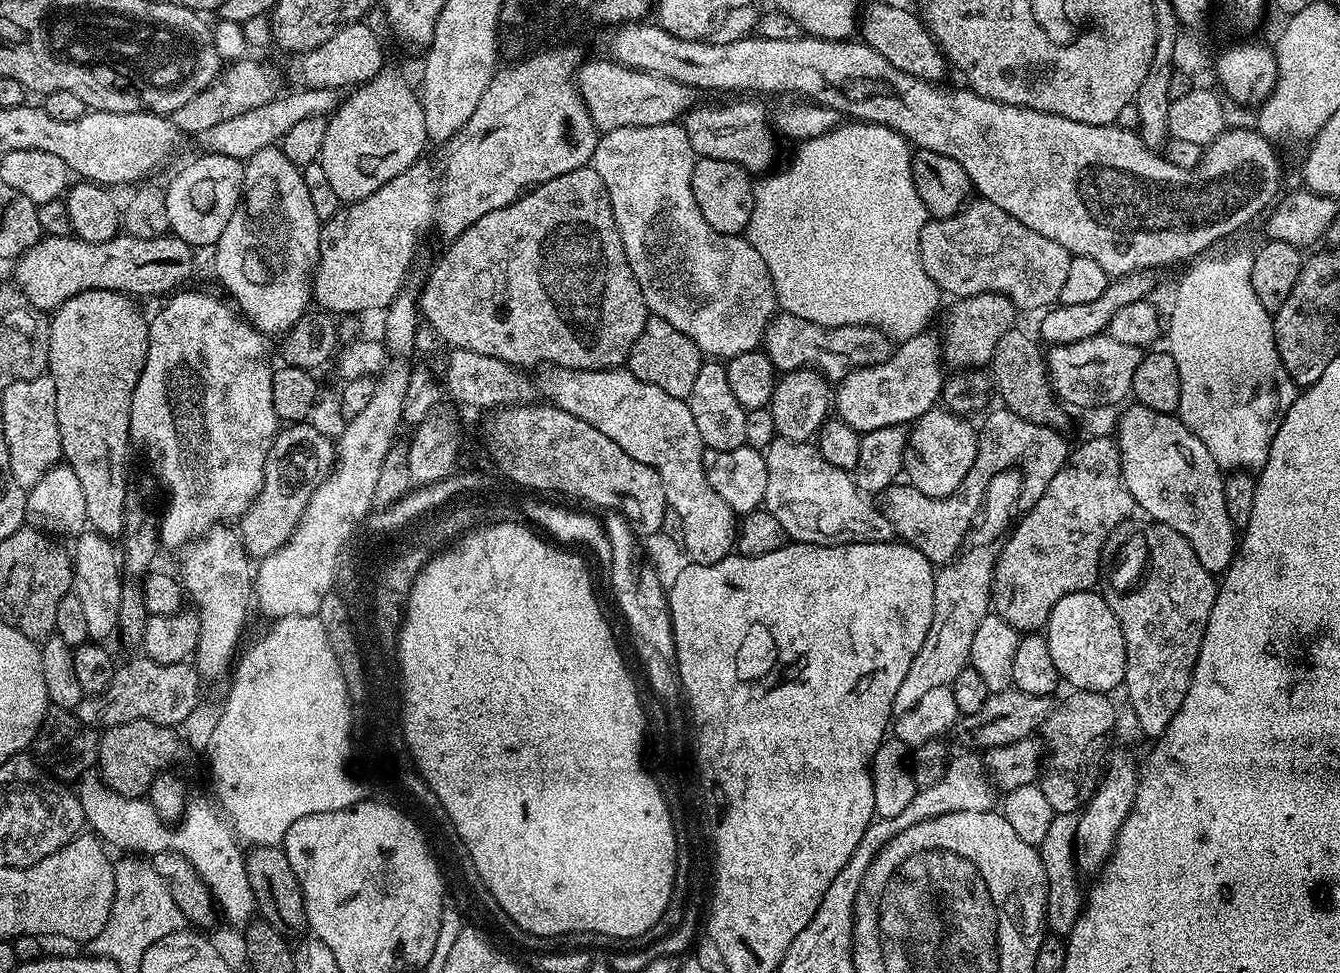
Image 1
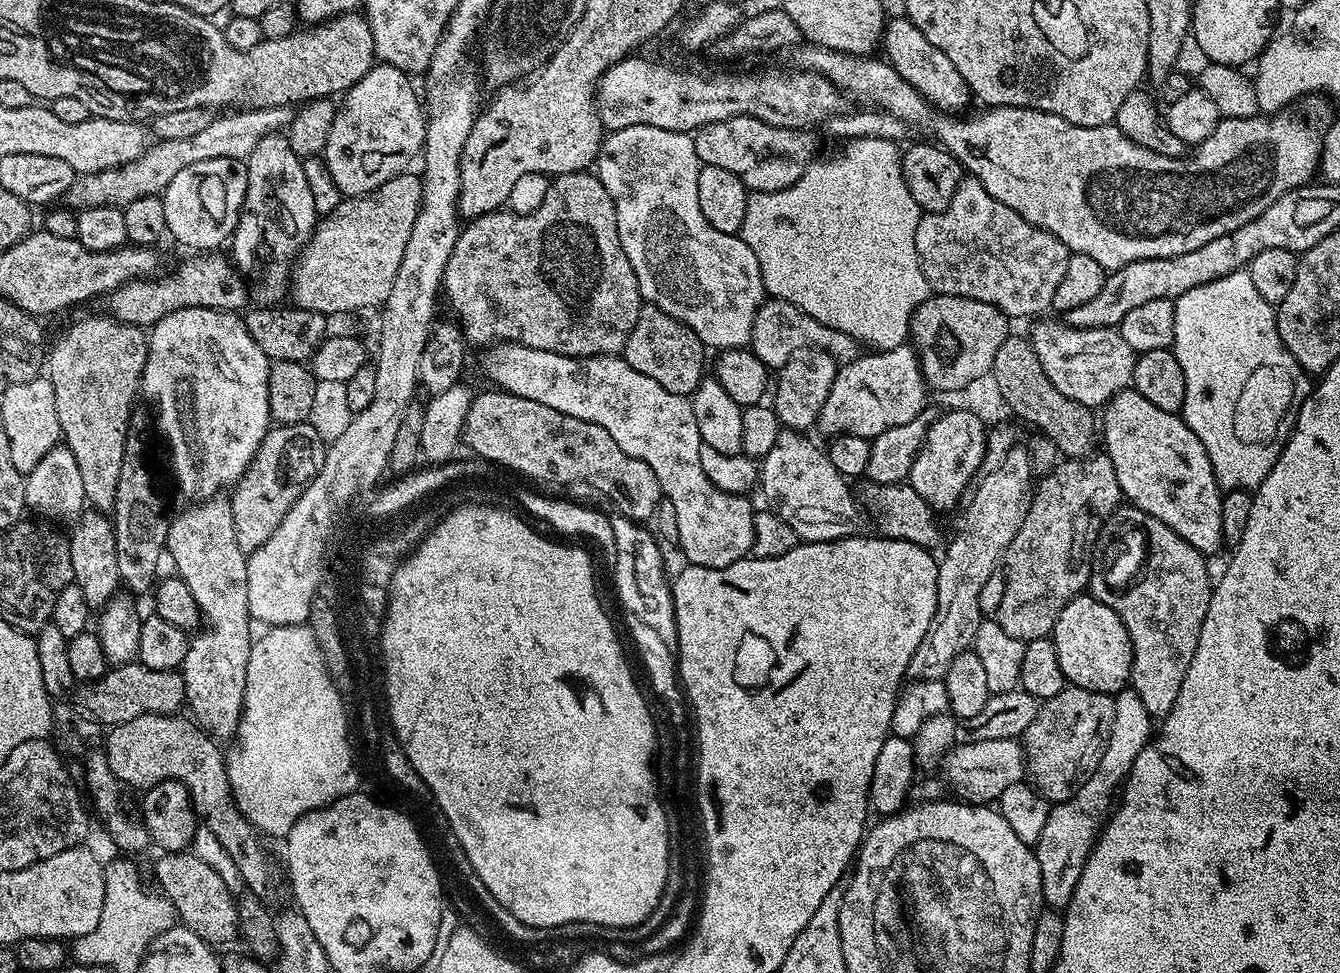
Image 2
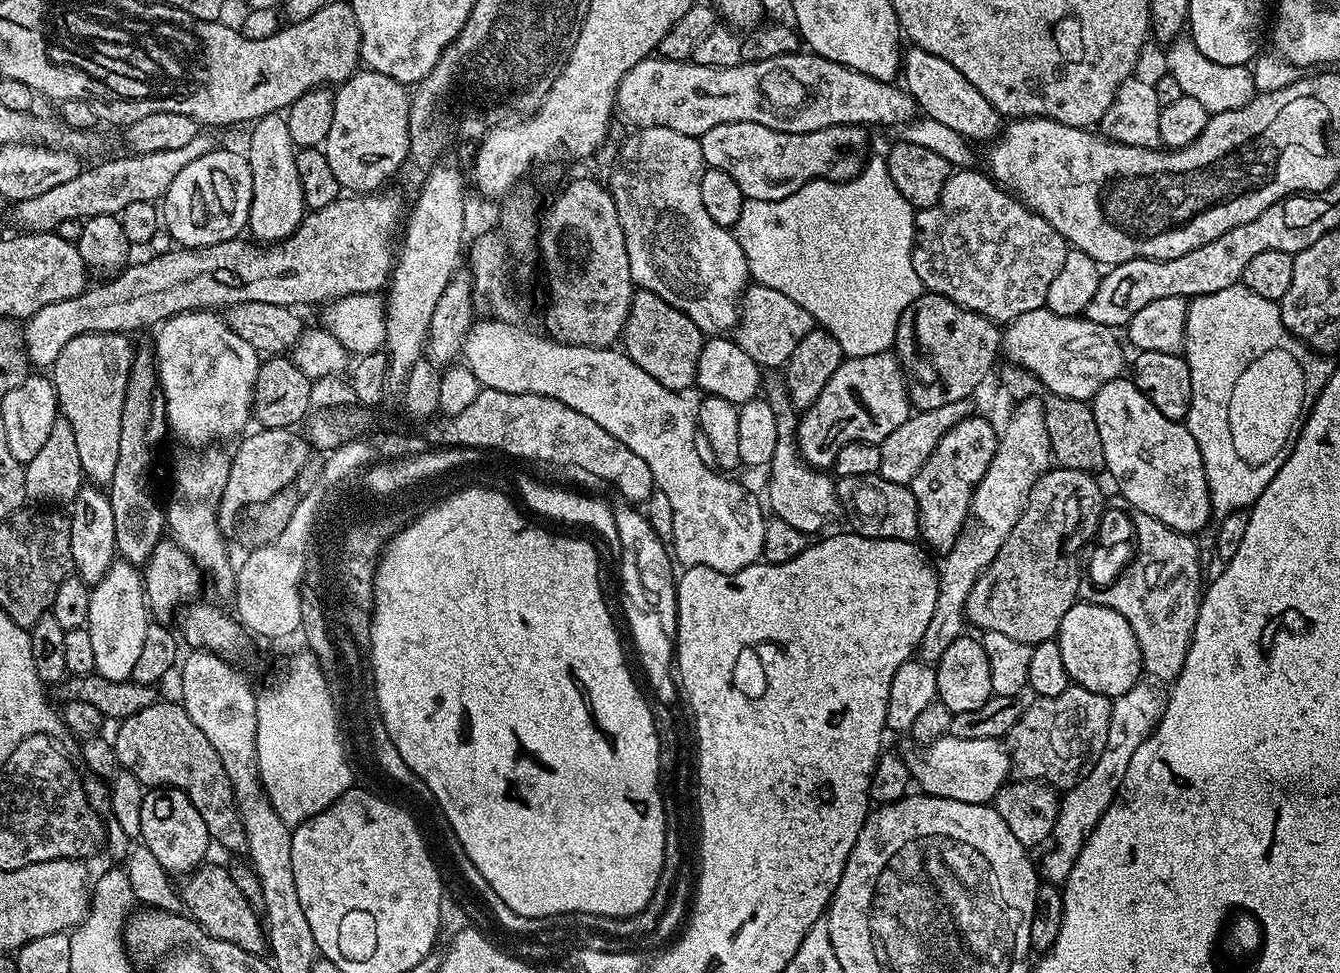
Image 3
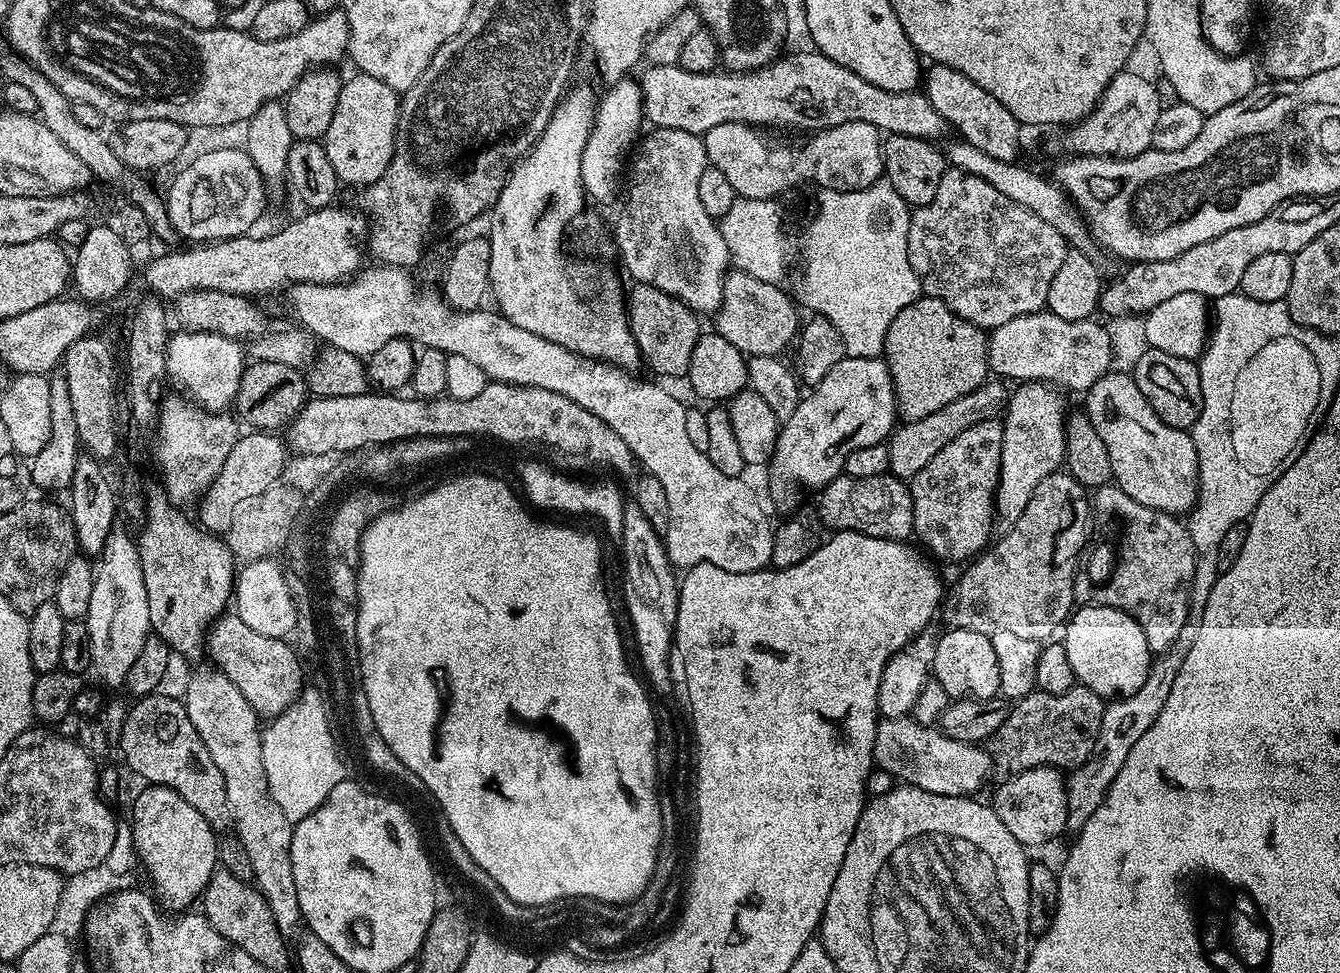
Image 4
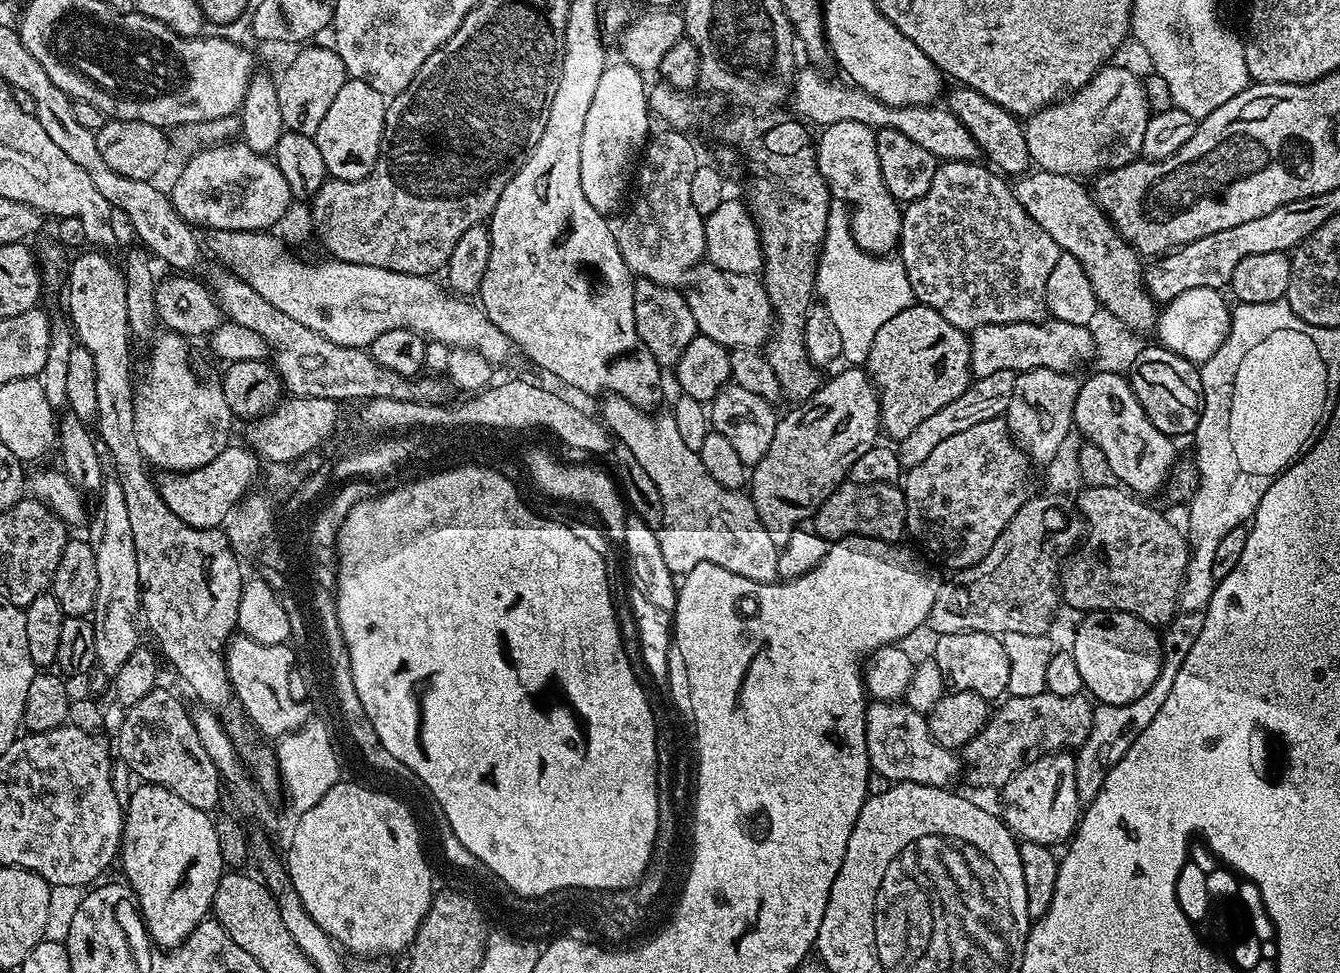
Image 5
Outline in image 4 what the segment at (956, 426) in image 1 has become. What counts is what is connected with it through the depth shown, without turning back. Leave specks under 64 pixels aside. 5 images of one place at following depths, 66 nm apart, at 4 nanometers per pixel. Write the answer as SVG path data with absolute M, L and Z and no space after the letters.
M999 419L978 422L946 443L910 480L912 531L938 559L968 562L989 547L1003 433Z

